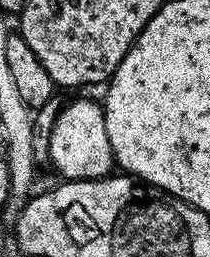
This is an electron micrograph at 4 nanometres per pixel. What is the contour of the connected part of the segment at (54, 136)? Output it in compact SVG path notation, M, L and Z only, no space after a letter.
M75 100L71 105L60 111L57 122L51 131L49 142L49 154L51 155L50 167L60 172L64 181L69 180L100 180L103 176L112 175L116 167L115 155L109 146L109 134L105 130L105 118L102 107L91 100Z

